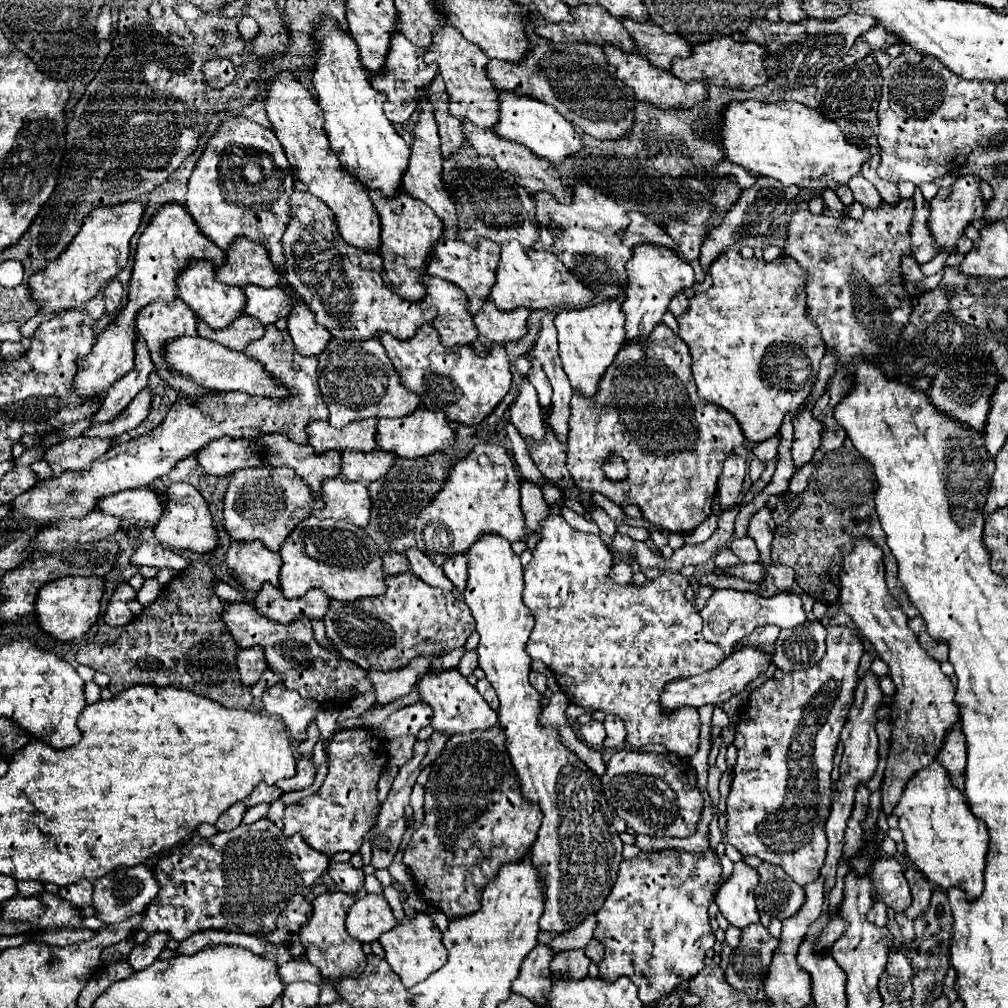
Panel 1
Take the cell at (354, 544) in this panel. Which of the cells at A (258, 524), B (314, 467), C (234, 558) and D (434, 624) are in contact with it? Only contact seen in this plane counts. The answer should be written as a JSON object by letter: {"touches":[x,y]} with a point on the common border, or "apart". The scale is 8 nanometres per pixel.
{"A":{"touches":[292,531]},"B":"apart","C":{"touches":[280,568]},"D":{"touches":[364,597]}}

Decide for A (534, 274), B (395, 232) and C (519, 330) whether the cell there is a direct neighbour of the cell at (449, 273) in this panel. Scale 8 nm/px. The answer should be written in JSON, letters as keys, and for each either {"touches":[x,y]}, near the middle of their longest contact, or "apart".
{"A":{"touches":[496,273]},"B":{"touches":[431,255]},"C":{"touches":[482,308]}}

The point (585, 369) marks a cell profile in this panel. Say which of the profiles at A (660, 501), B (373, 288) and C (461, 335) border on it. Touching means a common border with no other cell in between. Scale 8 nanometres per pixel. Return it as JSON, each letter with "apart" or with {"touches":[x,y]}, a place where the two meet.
{"A":{"touches":[601,377]},"B":"apart","C":"apart"}

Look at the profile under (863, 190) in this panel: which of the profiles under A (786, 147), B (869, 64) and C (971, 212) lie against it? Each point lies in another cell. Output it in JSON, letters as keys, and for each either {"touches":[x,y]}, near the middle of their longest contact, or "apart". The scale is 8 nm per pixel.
{"A":{"touches":[852,178]},"B":{"touches":[872,185]},"C":"apart"}

